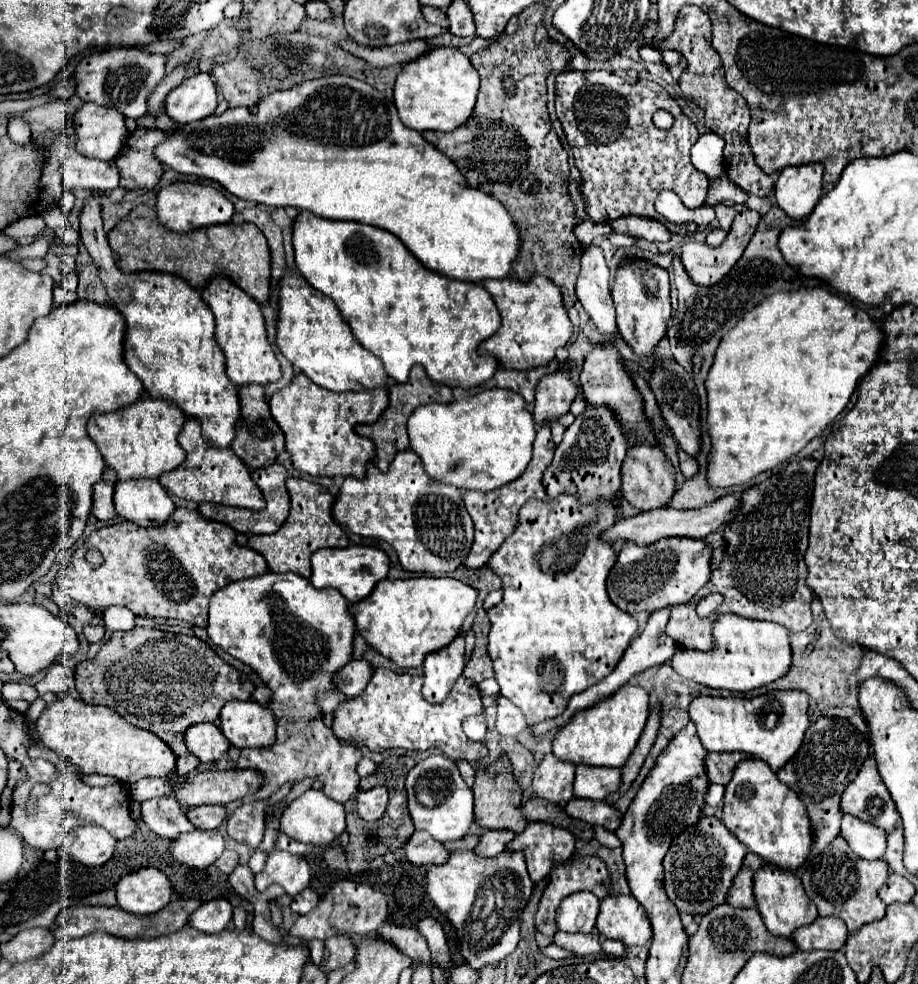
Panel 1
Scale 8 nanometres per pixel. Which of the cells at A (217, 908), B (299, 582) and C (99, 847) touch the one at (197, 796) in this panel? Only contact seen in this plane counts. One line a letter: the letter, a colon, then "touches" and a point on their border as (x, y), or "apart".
A: apart
B: touches (253, 770)
C: apart

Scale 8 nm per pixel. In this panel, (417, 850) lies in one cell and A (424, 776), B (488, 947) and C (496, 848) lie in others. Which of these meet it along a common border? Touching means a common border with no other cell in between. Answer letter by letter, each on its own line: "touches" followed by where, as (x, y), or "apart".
A: touches (431, 835)
B: touches (441, 863)
C: apart

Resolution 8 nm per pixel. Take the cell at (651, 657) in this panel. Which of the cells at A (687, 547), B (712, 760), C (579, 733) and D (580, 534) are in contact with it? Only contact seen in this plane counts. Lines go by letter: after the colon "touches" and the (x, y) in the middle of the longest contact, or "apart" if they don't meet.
A: touches (659, 609)
B: apart
C: touches (590, 706)
D: touches (587, 687)

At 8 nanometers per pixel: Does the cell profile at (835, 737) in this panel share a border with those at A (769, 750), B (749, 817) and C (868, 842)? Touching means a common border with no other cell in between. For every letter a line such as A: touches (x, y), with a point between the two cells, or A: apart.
A: touches (796, 750)
B: touches (802, 801)
C: touches (840, 824)

